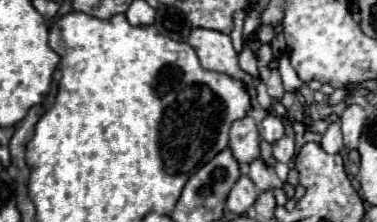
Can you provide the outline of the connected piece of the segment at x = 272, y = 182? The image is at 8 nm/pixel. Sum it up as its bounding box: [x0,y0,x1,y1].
[246,159,282,191]

